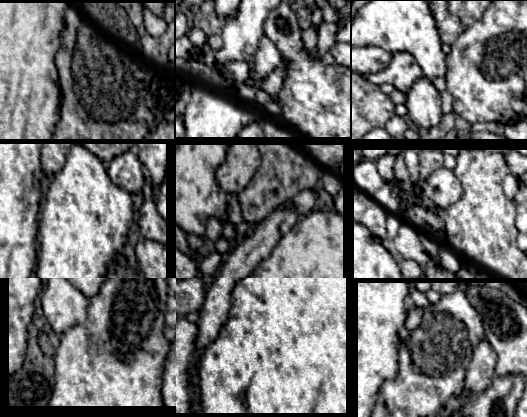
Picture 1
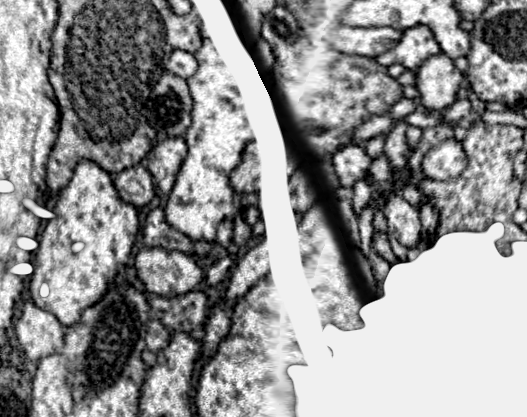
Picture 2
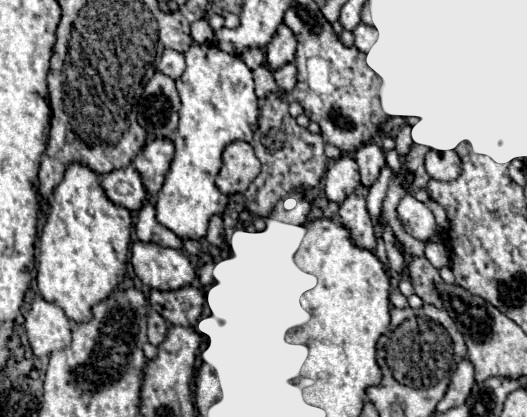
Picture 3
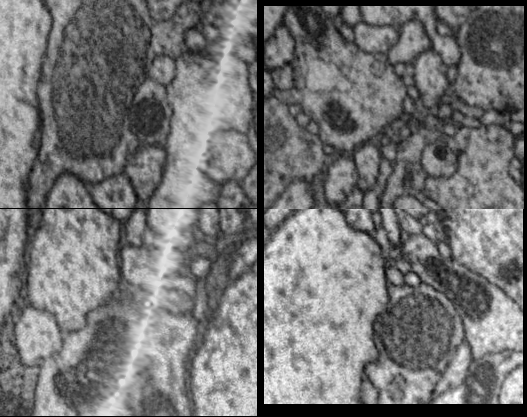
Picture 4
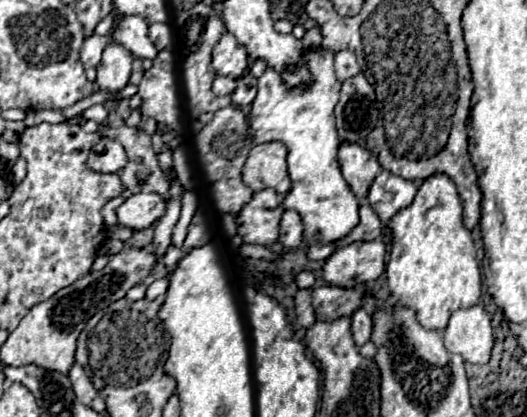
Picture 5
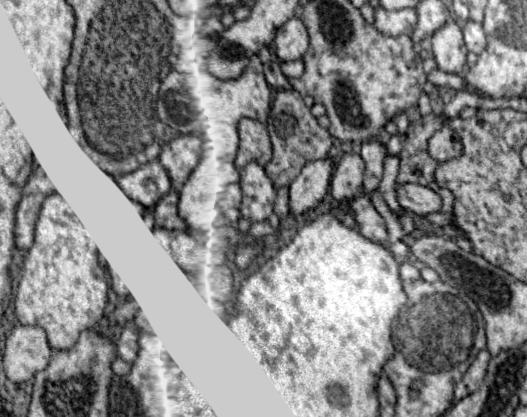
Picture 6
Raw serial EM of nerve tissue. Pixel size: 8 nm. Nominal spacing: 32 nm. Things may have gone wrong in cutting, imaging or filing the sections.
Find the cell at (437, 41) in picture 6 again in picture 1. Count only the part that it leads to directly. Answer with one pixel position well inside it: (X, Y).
(423, 100)

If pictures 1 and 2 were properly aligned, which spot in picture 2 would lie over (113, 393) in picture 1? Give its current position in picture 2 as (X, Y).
(92, 416)

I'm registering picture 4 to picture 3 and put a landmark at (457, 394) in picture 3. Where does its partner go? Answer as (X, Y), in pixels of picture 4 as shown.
(455, 374)

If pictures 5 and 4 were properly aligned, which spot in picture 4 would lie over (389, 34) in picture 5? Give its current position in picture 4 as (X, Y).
(121, 39)

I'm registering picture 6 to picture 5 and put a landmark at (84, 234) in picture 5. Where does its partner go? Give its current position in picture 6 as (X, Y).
(475, 219)

